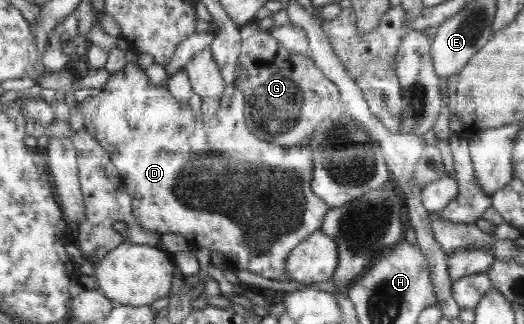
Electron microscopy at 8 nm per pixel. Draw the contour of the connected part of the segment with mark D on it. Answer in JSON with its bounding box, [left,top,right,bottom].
[78,63,328,281]

